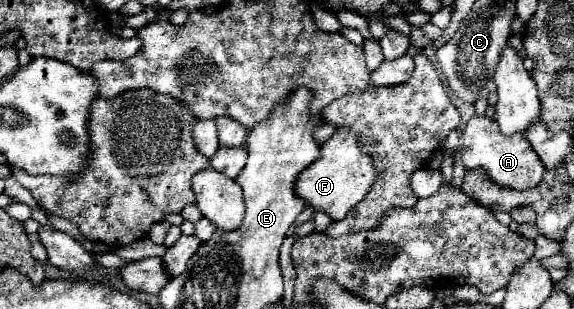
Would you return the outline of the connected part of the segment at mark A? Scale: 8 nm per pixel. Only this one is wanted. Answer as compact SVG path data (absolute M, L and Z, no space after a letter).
M474 114L462 134L462 162L470 168L484 168L488 170L488 176L496 180L498 184L508 184L516 190L528 190L532 186L538 186L544 174L544 164L540 162L538 154L534 154L530 142L524 138L524 134L506 136L500 132L498 122L490 120L486 116Z

